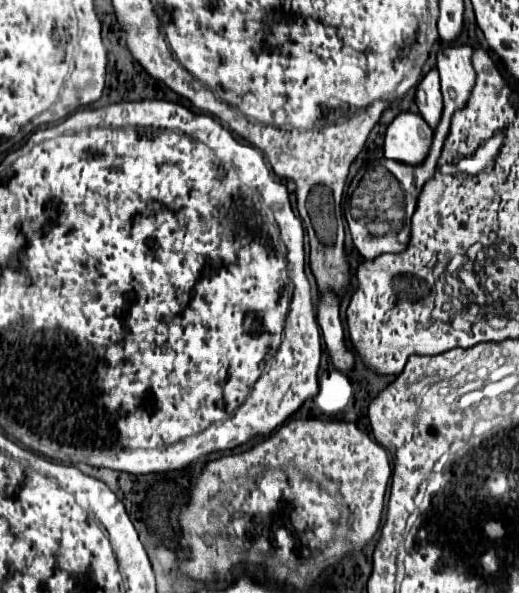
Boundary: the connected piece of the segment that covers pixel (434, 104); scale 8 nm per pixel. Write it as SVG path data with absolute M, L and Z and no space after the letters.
M435 67L417 85L415 103L419 107L421 117L431 127L437 125L437 117L441 117L441 91L439 91L439 73Z

